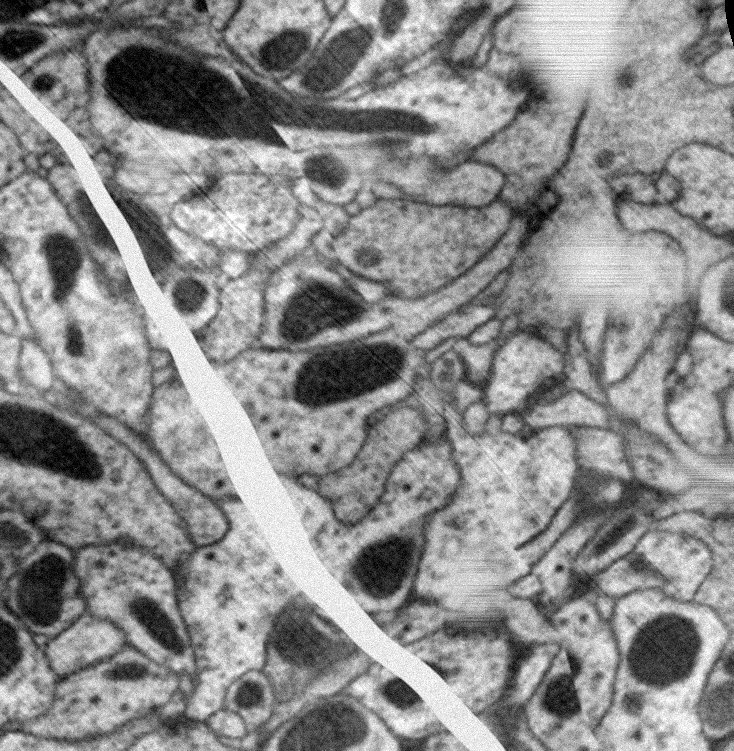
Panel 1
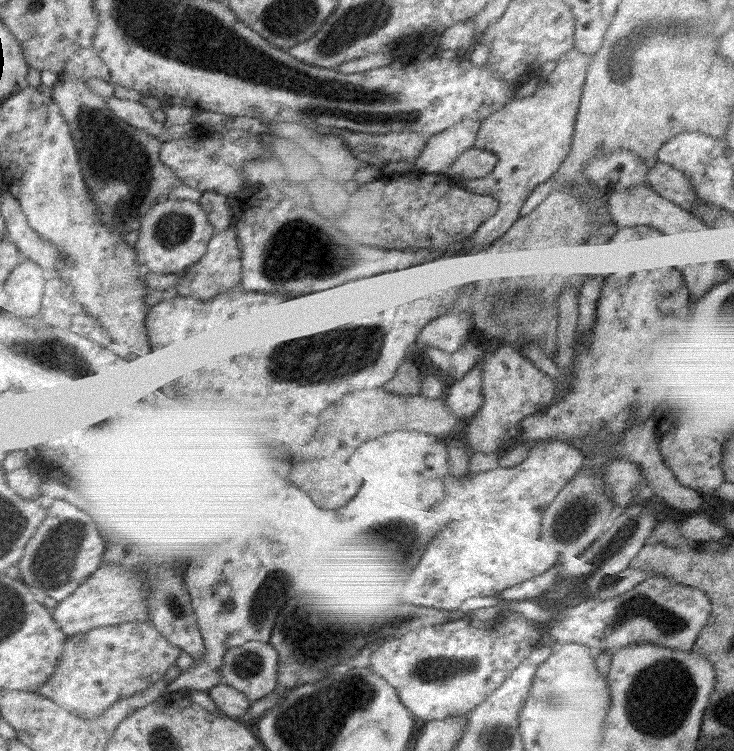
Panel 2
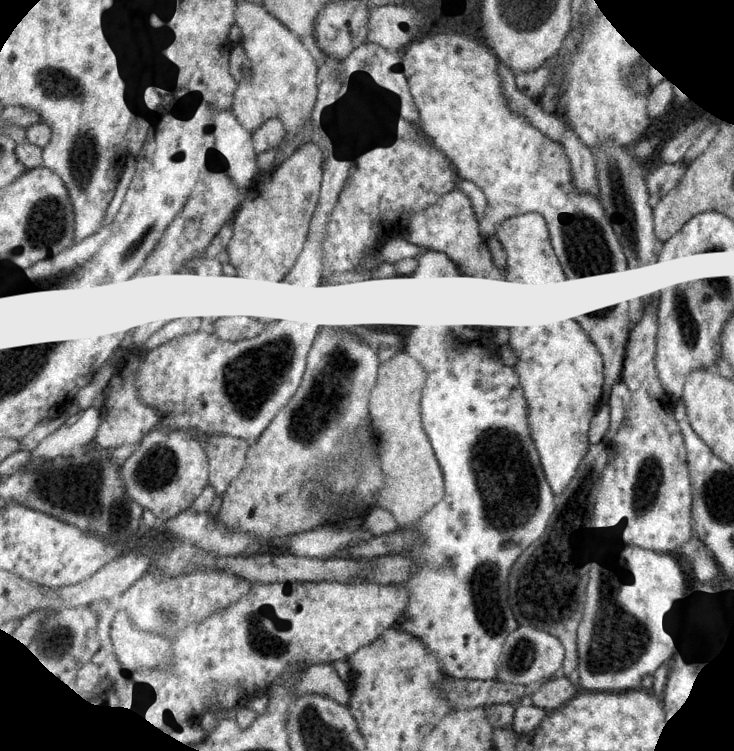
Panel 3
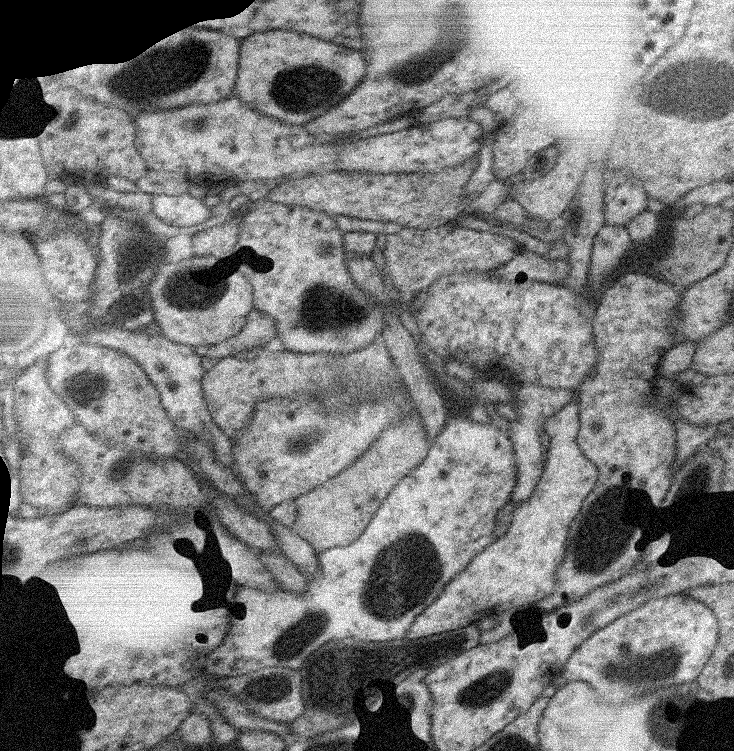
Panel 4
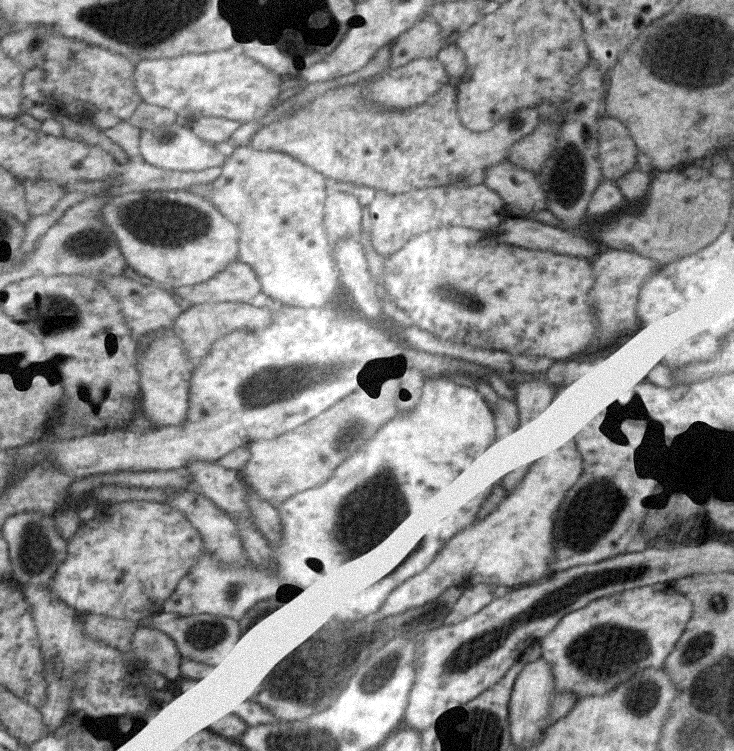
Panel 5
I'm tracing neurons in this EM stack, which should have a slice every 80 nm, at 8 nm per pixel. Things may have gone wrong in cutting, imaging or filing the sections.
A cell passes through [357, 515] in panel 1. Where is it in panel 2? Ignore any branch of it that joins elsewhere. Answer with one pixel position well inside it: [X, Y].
[359, 417]

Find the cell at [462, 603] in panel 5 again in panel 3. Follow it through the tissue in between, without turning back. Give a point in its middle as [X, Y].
[518, 165]

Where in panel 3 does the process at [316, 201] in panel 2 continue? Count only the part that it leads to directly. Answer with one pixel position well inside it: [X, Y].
[233, 327]

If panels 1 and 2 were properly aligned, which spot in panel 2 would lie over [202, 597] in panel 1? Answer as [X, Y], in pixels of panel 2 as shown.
[211, 559]

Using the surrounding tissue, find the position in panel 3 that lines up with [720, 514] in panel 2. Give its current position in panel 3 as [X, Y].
[662, 126]

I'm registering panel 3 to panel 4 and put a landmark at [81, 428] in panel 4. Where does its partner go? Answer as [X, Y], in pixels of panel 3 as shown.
[198, 642]

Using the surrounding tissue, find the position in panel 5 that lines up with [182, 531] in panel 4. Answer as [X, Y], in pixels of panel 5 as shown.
[145, 465]

